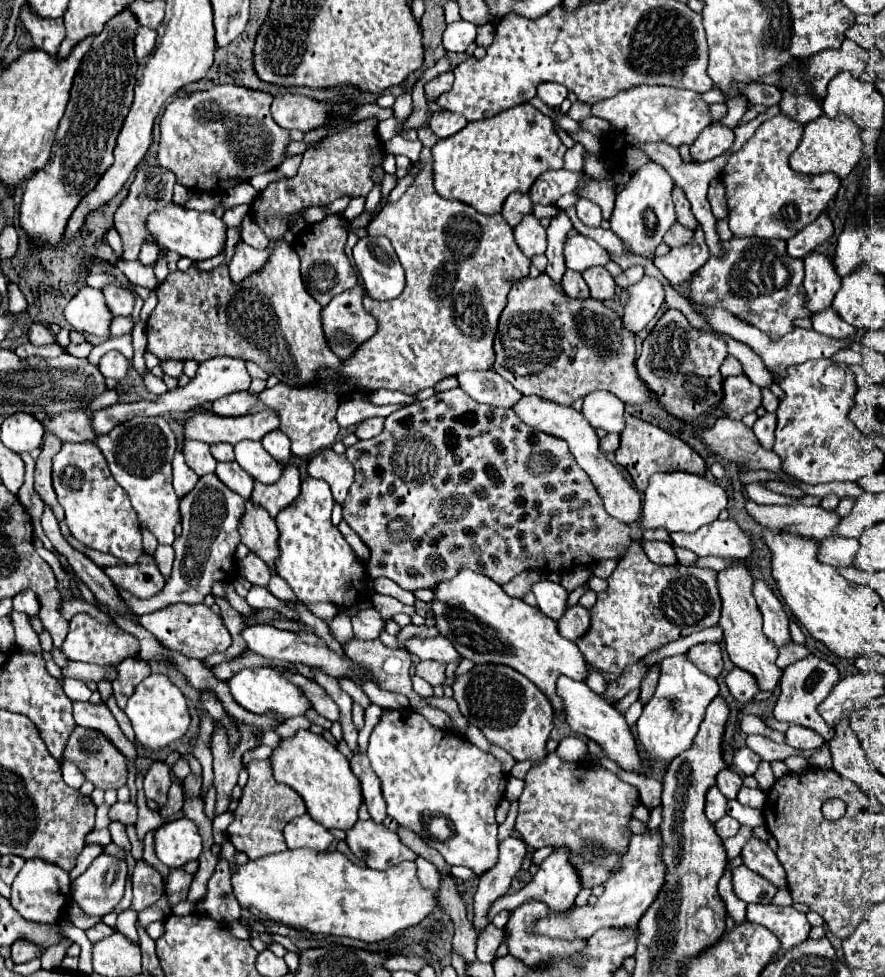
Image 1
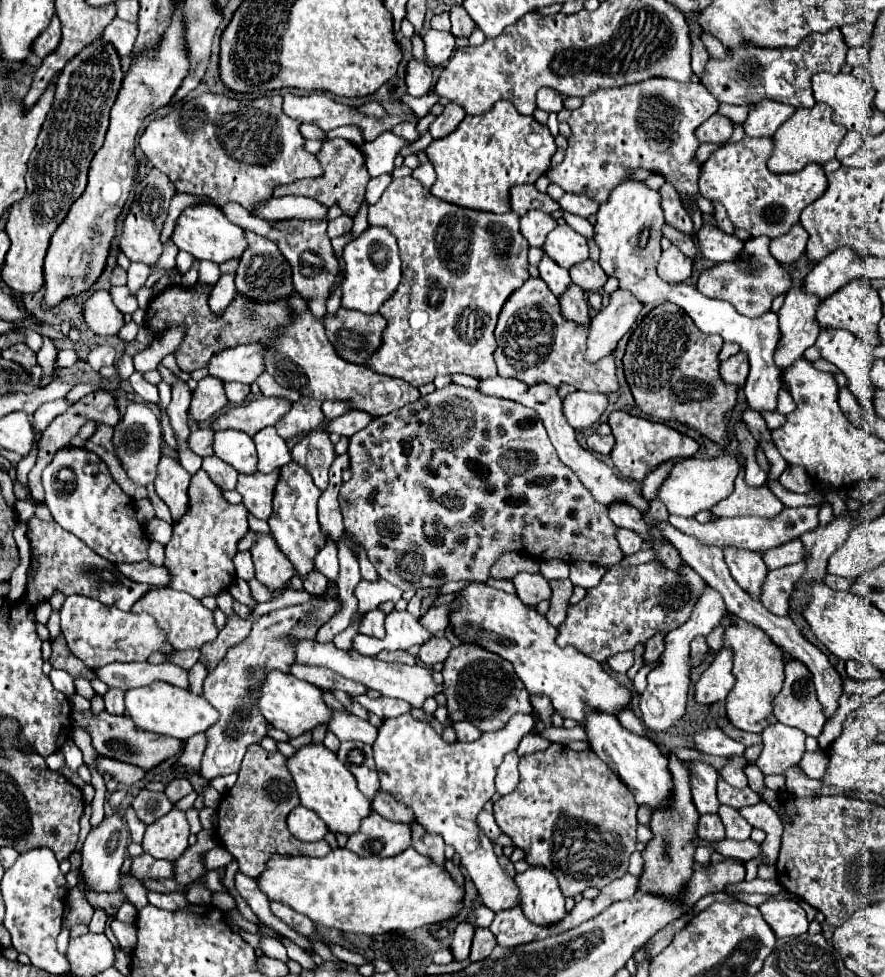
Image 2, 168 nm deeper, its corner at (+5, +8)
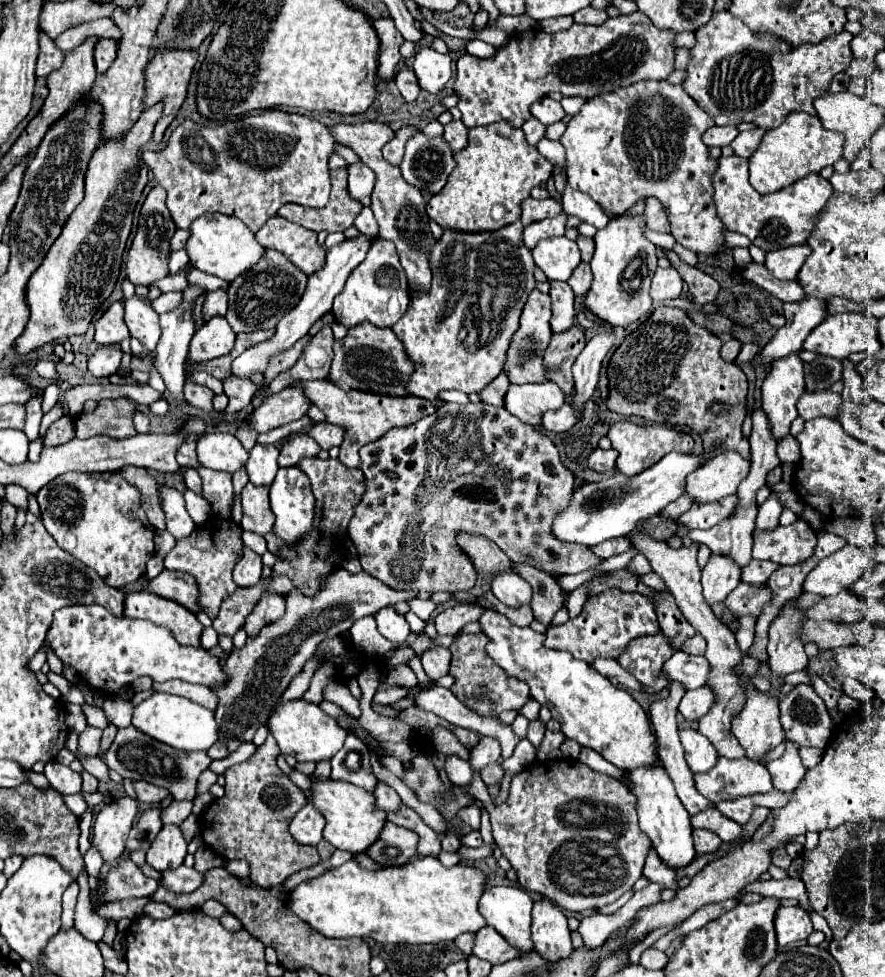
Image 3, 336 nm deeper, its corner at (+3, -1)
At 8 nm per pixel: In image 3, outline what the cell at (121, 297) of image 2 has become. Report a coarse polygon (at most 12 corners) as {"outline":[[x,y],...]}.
{"outline":[[138,298],[122,302],[132,338],[152,352],[160,340],[158,314]]}

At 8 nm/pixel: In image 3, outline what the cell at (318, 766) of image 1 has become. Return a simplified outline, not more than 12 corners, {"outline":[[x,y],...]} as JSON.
{"outline":[[308,776],[326,842],[360,854],[386,814],[348,782]]}

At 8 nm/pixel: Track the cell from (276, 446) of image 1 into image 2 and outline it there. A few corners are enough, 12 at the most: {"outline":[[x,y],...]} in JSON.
{"outline":[[274,427],[254,439],[260,473],[292,461],[284,439]]}

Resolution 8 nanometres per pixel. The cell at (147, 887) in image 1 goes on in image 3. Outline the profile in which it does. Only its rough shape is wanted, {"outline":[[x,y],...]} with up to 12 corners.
{"outline":[[178,866],[166,870],[160,886],[170,892],[194,892],[202,874]]}

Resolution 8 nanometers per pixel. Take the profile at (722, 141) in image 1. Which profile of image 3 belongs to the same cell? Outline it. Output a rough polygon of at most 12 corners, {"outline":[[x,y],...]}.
{"outline":[[712,126],[704,132],[706,146],[730,146],[736,126]]}

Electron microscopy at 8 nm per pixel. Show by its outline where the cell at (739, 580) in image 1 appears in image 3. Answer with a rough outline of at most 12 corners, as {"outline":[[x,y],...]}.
{"outline":[[750,680],[732,732],[746,756],[762,756],[786,740],[778,698]]}

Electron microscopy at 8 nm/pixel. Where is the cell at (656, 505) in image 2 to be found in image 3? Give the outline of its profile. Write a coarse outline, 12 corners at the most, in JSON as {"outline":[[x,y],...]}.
{"outline":[[682,494],[670,502],[660,516],[676,520],[692,506],[692,498]]}

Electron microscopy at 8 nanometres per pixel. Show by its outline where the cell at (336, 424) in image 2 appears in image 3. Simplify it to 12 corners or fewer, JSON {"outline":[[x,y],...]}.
{"outline":[[330,422],[314,424],[308,434],[330,450],[340,446],[344,430]]}

